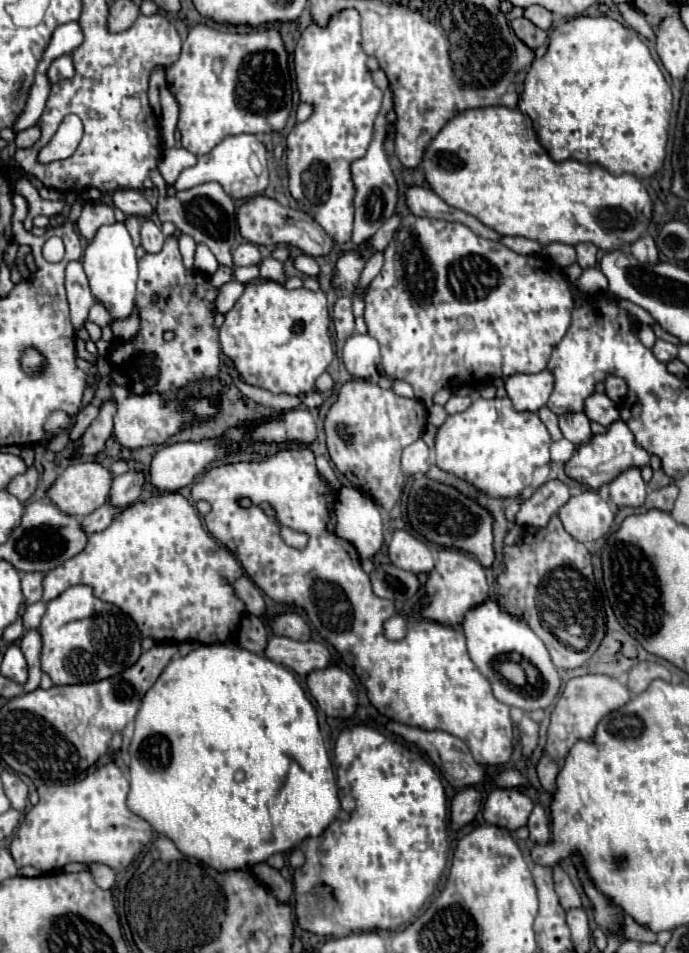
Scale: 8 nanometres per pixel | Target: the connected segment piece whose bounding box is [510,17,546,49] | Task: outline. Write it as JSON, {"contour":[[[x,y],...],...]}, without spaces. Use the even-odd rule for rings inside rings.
{"contour":[[[518,17],[512,23],[514,33],[530,47],[530,49],[538,49],[540,45],[546,43],[546,31],[542,31],[540,27],[536,27],[534,23],[530,23],[526,17]]]}

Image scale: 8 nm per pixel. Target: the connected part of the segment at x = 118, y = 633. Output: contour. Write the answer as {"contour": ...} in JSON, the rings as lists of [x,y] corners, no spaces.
{"contour":[[[76,585],[60,593],[46,605],[46,613],[38,627],[42,635],[42,671],[50,675],[56,685],[74,685],[74,683],[92,683],[118,675],[122,669],[134,665],[140,657],[140,633],[116,605],[104,603],[94,597],[88,585]]]}

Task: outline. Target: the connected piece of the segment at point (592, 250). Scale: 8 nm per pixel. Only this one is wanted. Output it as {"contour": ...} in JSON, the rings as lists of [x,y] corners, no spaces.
{"contour":[[[578,243],[574,249],[576,249],[576,263],[582,269],[596,265],[596,253],[598,253],[598,249],[594,245],[590,245],[590,243]]]}

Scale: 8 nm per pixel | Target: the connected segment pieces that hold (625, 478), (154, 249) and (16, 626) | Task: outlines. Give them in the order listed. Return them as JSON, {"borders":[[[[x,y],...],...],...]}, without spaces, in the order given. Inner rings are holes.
{"borders":[[[[630,467],[610,483],[610,497],[616,507],[640,507],[646,499],[646,483],[638,467]]],[[[144,219],[142,229],[140,229],[140,243],[146,249],[146,253],[158,253],[162,249],[164,235],[152,219]]],[[[20,609],[18,619],[16,619],[12,625],[8,625],[8,627],[4,629],[2,639],[4,639],[6,643],[16,643],[16,641],[20,641],[20,637],[24,635],[24,627],[22,627],[22,613],[24,613],[24,609]]]]}

